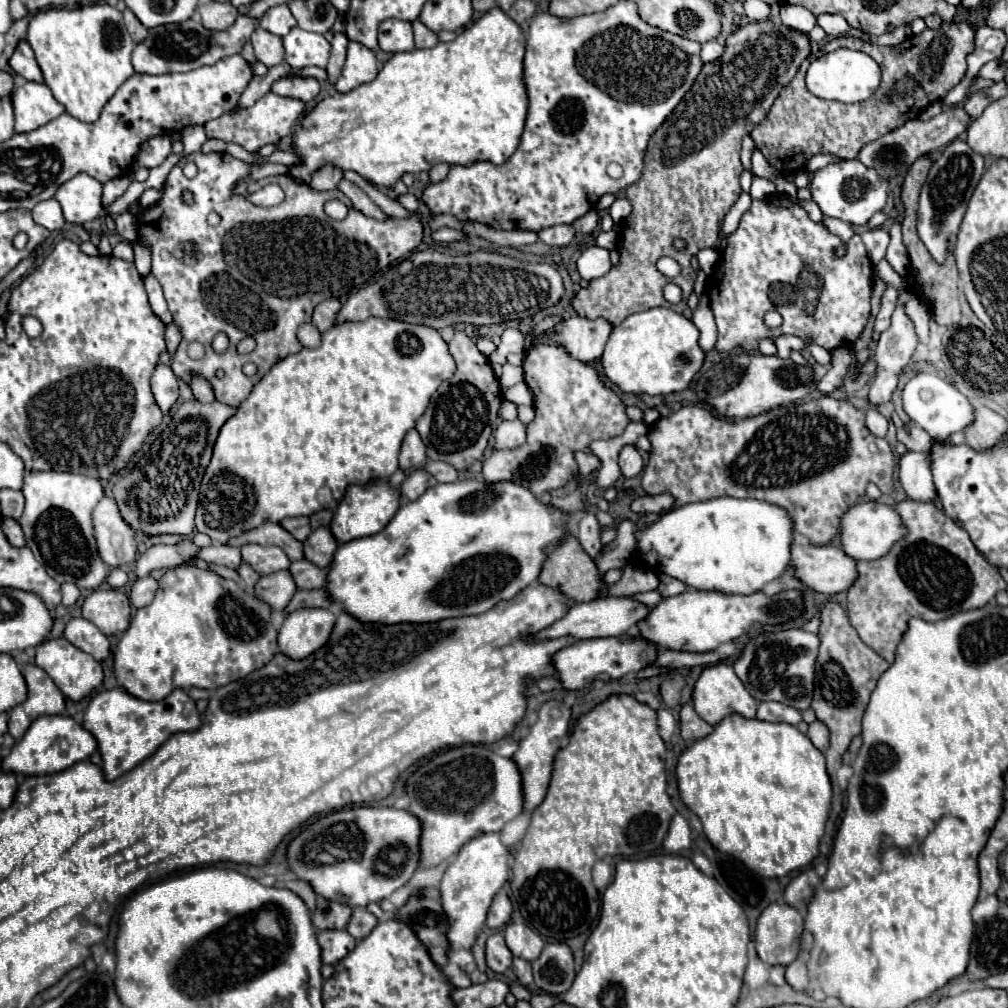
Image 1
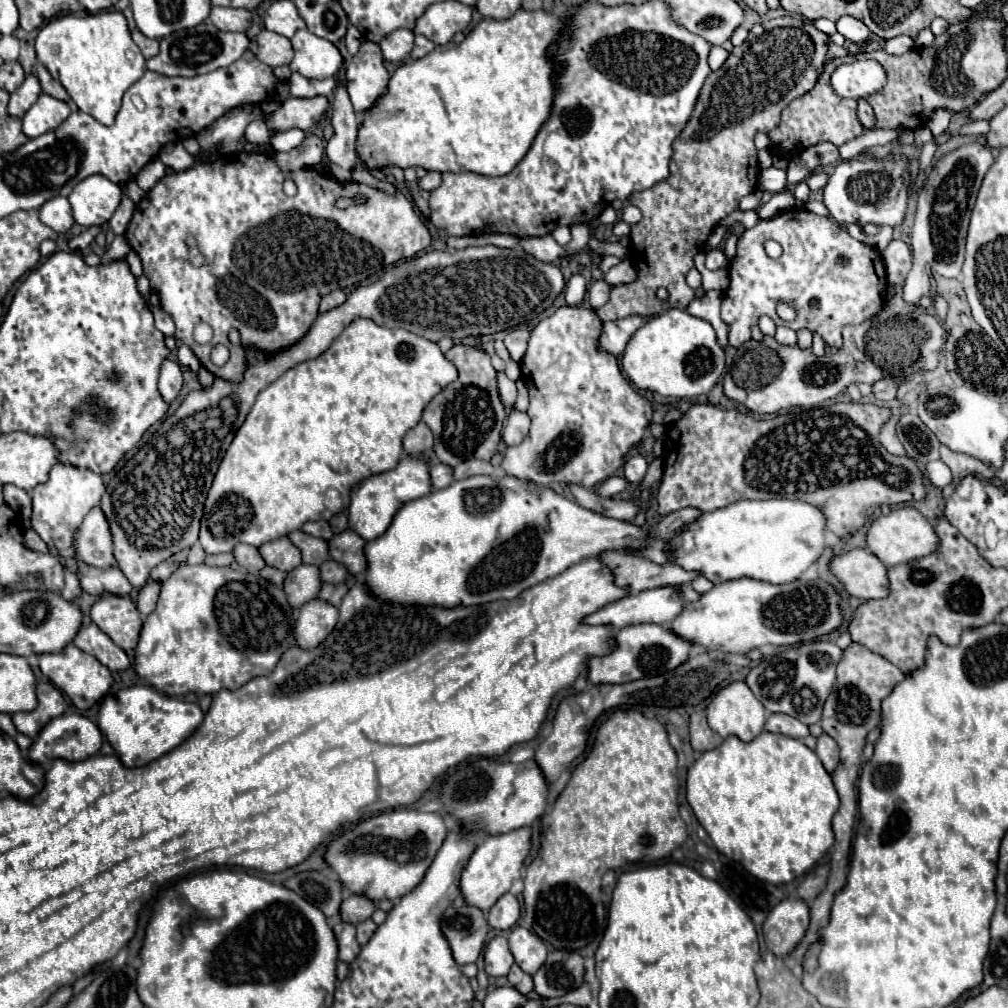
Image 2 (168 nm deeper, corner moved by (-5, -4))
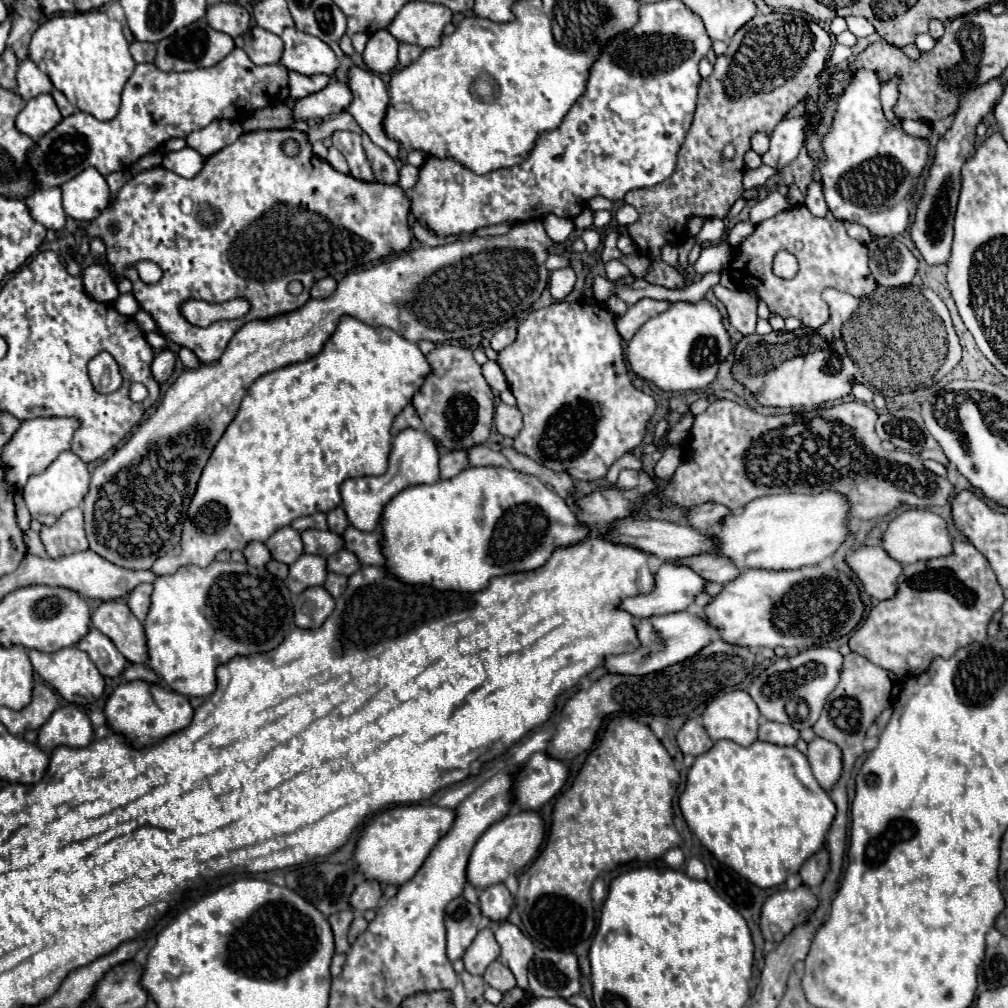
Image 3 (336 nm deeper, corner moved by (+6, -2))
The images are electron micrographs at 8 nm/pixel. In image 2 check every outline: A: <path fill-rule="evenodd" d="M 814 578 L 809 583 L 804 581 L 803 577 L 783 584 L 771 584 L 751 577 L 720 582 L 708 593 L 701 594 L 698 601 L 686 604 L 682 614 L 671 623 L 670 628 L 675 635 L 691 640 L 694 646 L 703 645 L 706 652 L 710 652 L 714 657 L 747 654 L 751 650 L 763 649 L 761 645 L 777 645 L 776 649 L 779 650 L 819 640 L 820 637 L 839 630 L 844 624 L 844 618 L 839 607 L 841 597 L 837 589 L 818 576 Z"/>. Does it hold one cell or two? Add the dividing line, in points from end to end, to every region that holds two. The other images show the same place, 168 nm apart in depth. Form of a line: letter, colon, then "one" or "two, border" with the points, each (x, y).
A: one

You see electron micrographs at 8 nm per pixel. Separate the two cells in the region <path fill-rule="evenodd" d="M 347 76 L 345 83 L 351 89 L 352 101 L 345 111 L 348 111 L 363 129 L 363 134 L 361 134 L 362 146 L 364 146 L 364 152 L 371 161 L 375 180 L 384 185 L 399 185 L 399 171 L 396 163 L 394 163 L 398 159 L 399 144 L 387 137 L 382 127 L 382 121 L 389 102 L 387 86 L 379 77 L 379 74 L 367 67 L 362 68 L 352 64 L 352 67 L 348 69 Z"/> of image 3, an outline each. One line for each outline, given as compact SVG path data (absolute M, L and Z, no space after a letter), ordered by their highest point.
M352 64L348 69L348 84L352 93L348 111L367 133L374 145L383 149L394 161L398 159L399 144L384 134L382 121L389 102L389 93L379 74Z
M367 133L361 134L364 152L371 161L375 180L384 185L399 185L399 171L394 160L388 154L374 145Z

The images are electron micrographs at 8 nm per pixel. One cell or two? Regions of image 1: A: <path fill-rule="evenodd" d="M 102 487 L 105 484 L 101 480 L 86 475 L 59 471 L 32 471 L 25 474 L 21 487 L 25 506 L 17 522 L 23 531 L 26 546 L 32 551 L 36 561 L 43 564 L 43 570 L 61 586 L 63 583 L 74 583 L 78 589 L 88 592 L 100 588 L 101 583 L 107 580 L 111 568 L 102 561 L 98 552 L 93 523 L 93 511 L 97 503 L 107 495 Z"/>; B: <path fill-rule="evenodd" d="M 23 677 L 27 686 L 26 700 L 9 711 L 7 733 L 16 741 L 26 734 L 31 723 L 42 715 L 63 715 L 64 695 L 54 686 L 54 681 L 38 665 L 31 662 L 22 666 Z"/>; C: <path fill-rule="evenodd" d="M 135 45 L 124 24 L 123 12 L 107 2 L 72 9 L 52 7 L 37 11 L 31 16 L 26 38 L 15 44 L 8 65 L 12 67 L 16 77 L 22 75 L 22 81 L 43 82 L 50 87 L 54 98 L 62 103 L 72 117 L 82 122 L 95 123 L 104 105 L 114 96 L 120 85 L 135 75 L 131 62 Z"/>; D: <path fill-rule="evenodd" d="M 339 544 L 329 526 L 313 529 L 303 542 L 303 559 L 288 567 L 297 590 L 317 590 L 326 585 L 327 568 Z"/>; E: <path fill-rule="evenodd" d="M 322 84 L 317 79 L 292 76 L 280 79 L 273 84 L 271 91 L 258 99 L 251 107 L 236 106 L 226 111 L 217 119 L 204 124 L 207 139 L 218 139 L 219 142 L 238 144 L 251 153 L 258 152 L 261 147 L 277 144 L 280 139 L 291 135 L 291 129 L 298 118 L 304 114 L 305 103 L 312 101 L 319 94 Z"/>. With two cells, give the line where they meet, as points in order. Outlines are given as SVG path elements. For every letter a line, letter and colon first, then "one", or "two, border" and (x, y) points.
A: one
B: one
C: two, border (25, 39), (33, 52), (43, 81)
D: two, border (303, 559), (305, 558), (326, 570)
E: two, border (271, 92), (281, 96), (297, 98), (304, 104)

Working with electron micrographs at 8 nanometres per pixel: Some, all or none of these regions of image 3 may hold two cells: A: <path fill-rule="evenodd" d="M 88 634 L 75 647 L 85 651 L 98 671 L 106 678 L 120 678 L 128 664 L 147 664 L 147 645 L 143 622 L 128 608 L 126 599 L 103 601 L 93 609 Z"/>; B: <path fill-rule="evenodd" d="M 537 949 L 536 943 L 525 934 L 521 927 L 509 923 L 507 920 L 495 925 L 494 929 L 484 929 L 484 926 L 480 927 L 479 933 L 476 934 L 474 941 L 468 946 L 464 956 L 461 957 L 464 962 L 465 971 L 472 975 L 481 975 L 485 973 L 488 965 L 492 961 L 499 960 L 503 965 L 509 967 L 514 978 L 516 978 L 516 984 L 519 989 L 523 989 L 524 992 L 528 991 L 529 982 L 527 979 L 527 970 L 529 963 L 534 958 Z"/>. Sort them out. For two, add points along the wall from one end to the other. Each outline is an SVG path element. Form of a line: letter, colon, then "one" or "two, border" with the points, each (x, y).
A: two, border (90, 625), (95, 626), (128, 663)
B: two, border (494, 929), (493, 935), (500, 950), (499, 959)

